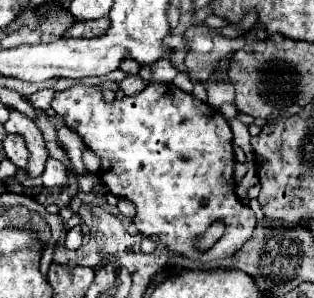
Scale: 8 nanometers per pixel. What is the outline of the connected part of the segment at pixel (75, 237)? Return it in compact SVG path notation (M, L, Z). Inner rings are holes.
M76 225L76 227L72 227L72 229L68 231L64 247L66 247L66 249L78 249L80 245L82 245L82 229L80 229L80 225Z

